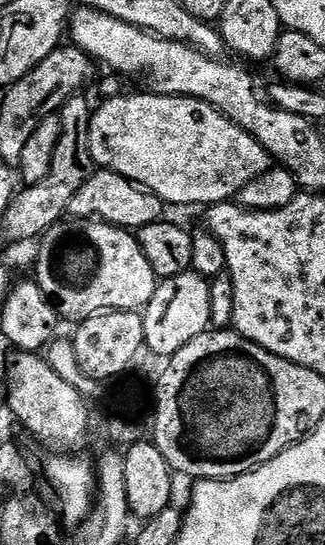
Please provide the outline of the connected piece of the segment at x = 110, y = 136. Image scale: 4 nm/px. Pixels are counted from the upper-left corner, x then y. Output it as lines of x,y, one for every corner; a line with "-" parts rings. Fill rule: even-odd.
143,91
144,93
128,93
123,95
109,96
107,99
101,100
92,110
92,118
88,120
90,123
90,155
92,156
93,166
101,169
109,169
118,175
122,175
126,179
135,181
142,188
150,190
154,195
158,195
165,206
172,205
201,205
207,207
210,205
219,205
221,201
232,201
239,194
242,187
246,187
246,183
250,183
265,173
270,167
270,158
267,151
262,147
262,143
258,143
258,139
254,139
254,135
250,135
246,131
242,131
242,127
238,127
230,119
226,119
226,115
222,115
214,107
210,107
210,103
199,101
193,97
165,97
163,93
154,93
151,91

